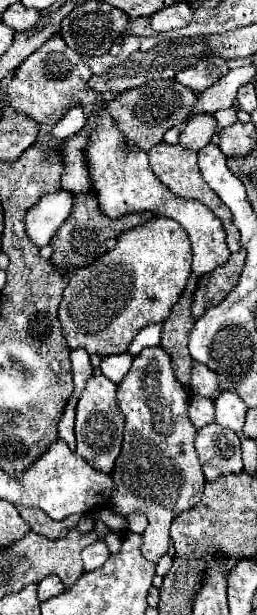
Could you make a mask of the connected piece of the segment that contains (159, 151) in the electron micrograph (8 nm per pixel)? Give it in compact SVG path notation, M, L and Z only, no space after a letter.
M159 142L155 144L151 150L149 150L149 164L153 168L153 172L157 174L157 178L177 196L183 196L183 198L193 198L193 200L199 200L203 202L205 206L211 208L211 212L223 222L223 228L227 232L227 244L229 244L229 250L231 252L237 252L241 248L239 244L239 230L237 226L233 224L233 218L231 218L231 212L229 208L221 202L221 198L205 184L201 172L199 172L199 166L197 166L197 154L195 152L185 152L185 148L181 148L181 144L167 144L167 142Z

